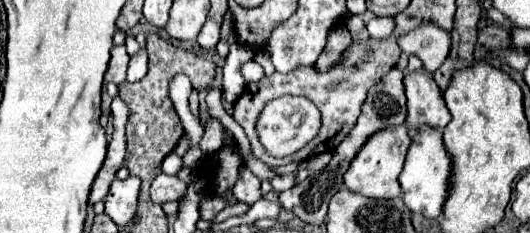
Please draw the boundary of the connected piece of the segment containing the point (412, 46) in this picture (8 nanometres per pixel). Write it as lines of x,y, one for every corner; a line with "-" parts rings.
424,24
410,30
400,38
400,48
404,54
414,54
422,60
424,68
434,72
450,52
450,34
438,26

